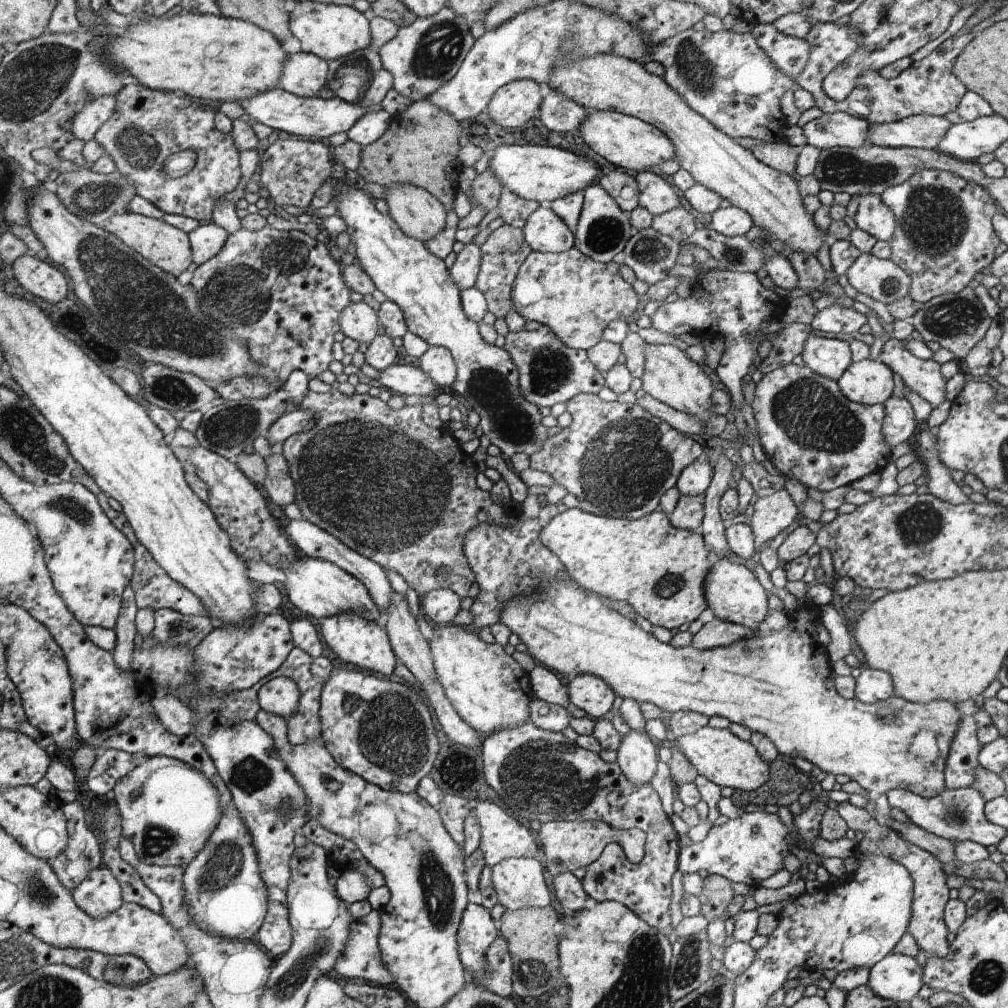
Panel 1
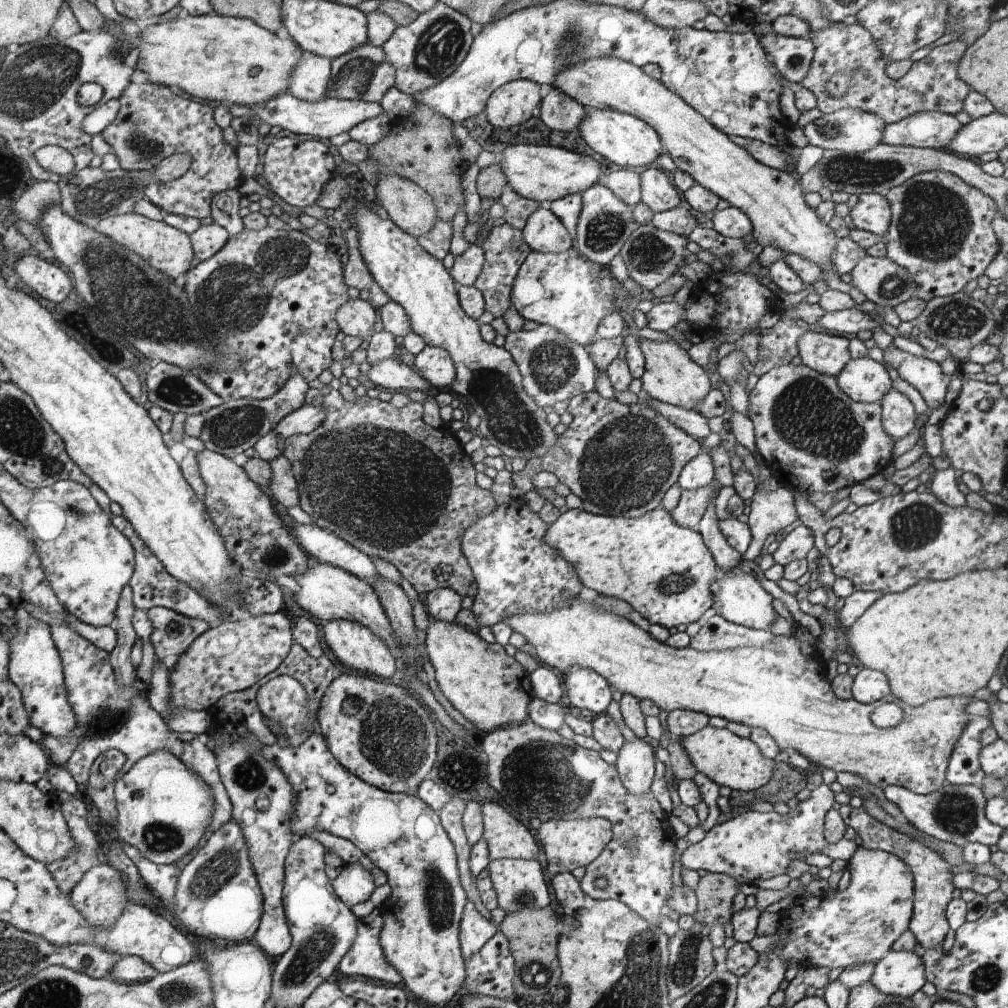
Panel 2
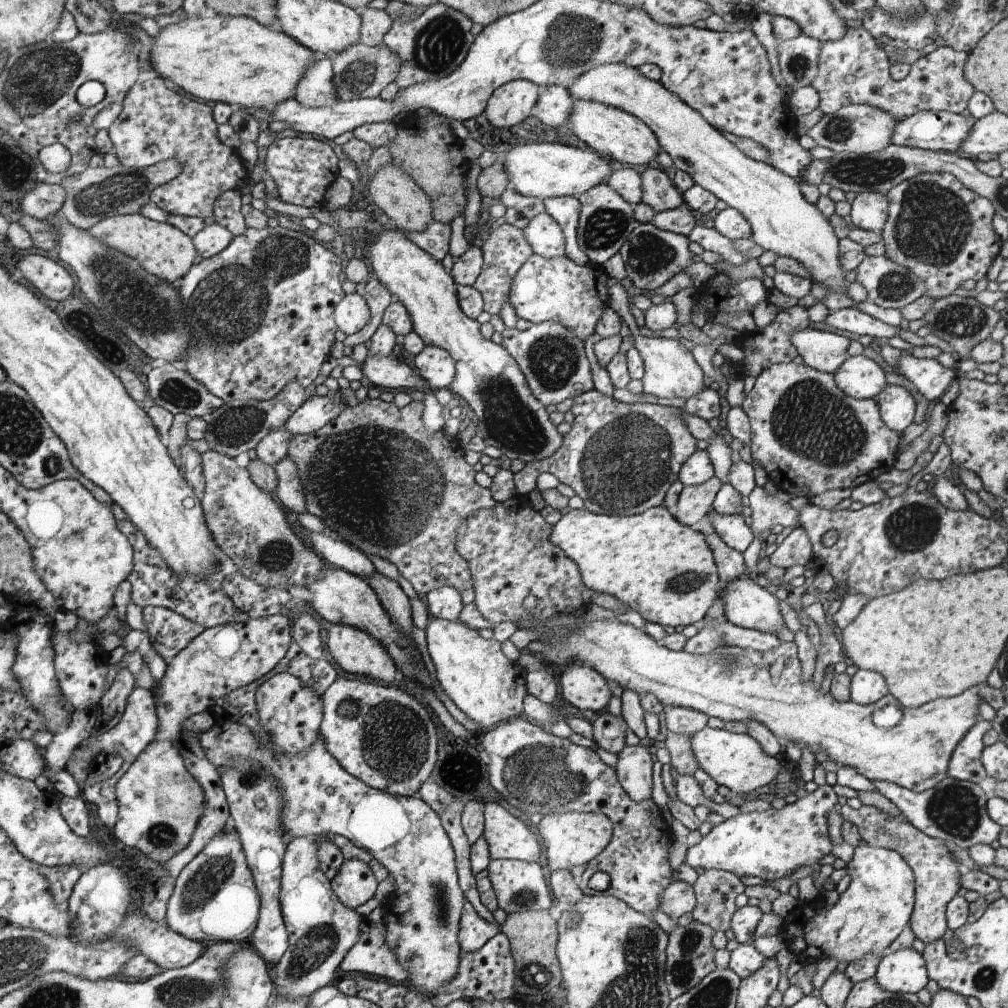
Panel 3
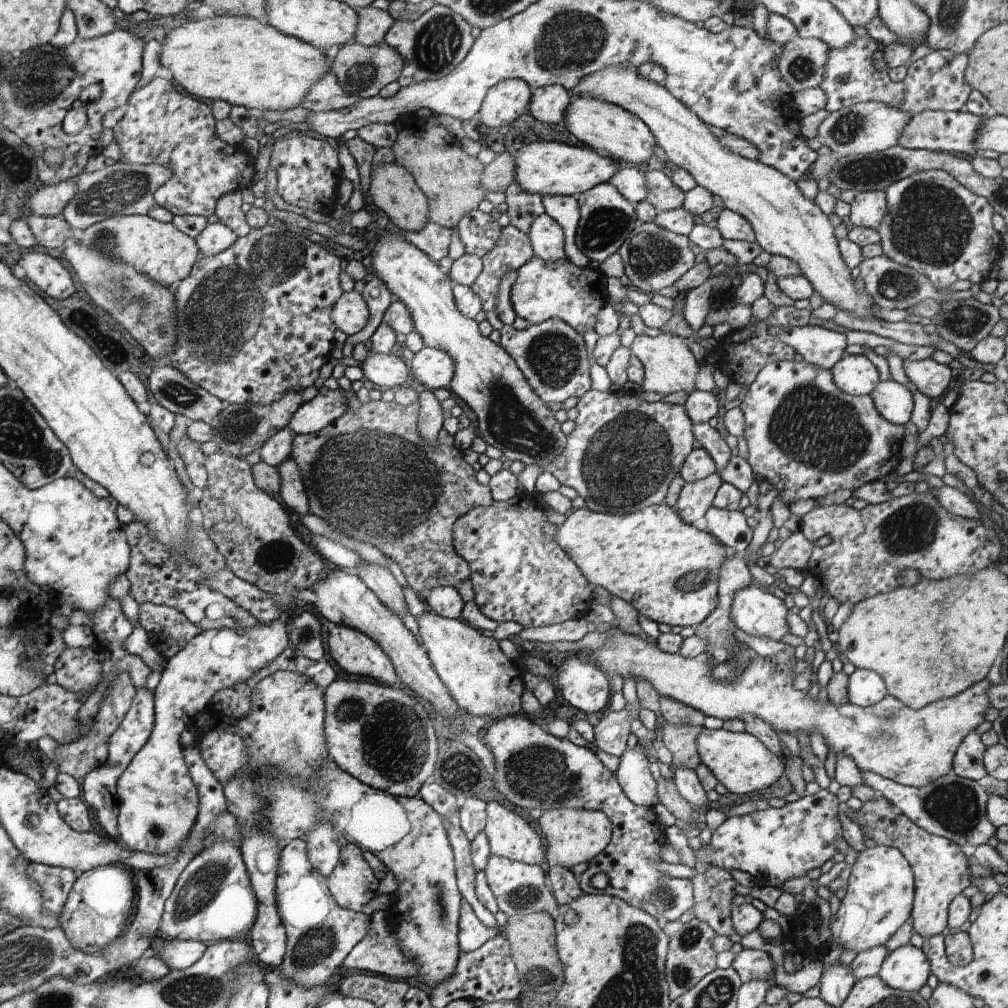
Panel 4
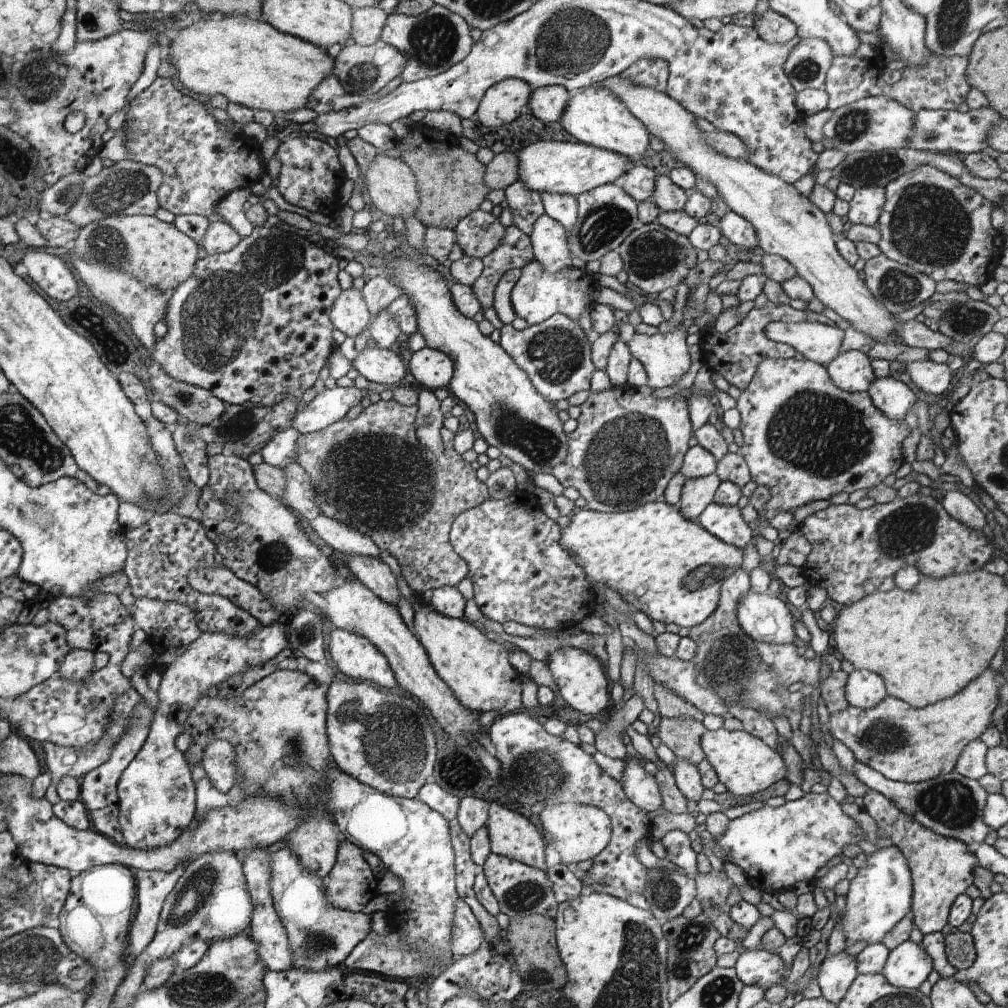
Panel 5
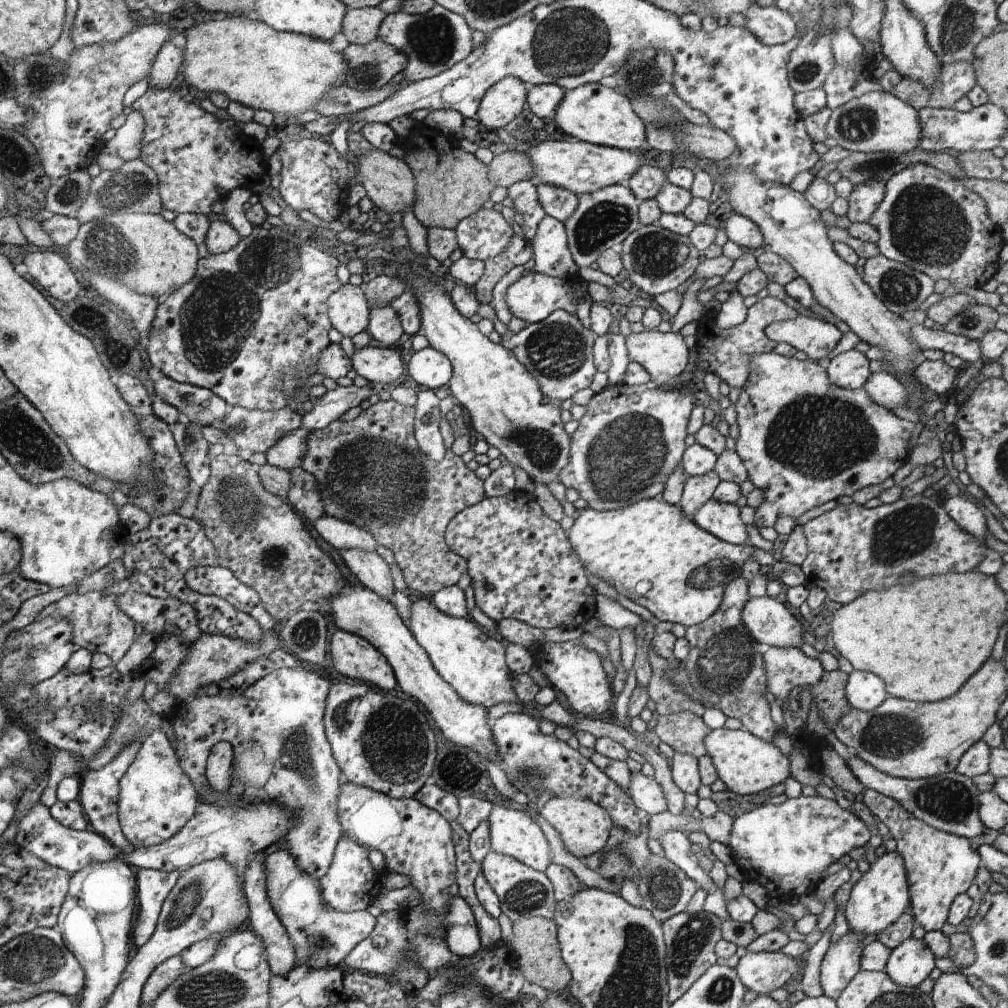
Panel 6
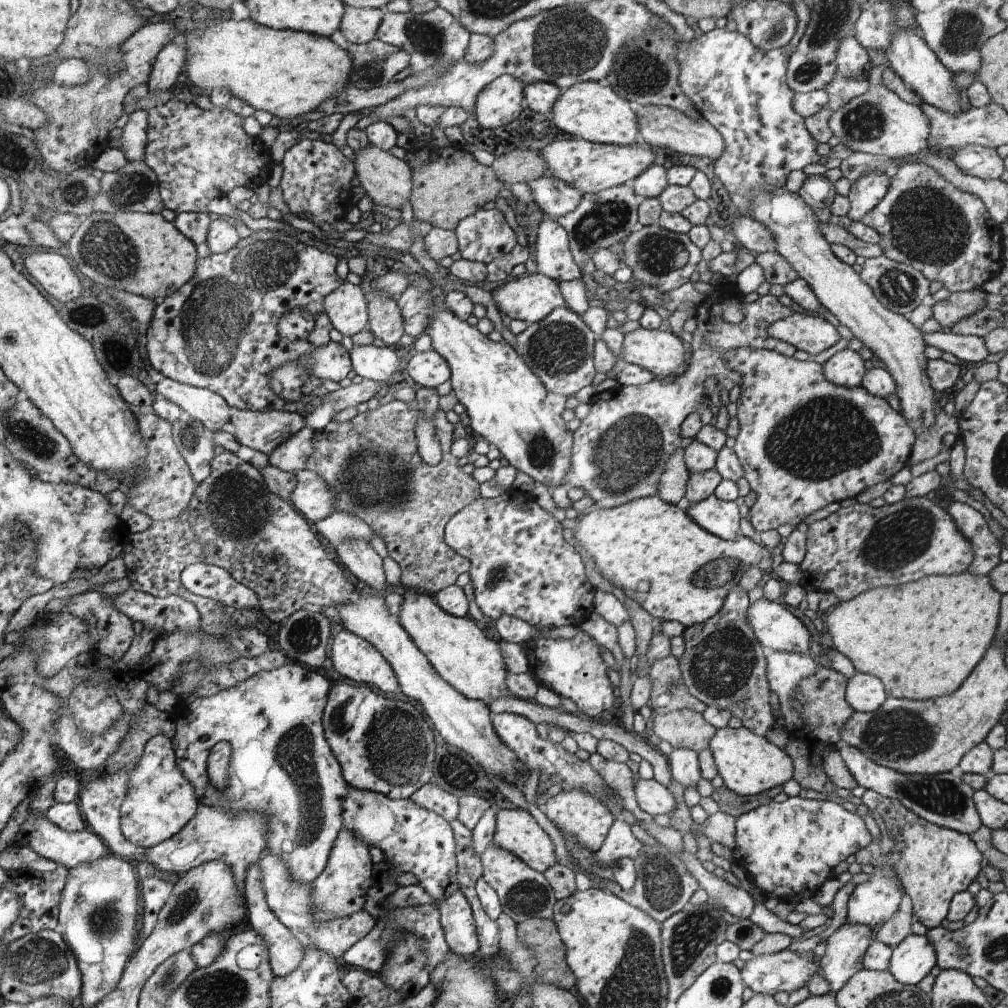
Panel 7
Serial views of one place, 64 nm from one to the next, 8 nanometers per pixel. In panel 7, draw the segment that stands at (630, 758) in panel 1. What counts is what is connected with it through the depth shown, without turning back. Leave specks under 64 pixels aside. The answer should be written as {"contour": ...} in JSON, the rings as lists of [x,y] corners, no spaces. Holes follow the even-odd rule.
{"contour":[[[654,777],[650,780],[640,778],[634,787],[636,802],[634,807],[643,812],[656,815],[670,815],[674,812],[676,800],[671,792],[666,790],[666,786],[656,781]]]}

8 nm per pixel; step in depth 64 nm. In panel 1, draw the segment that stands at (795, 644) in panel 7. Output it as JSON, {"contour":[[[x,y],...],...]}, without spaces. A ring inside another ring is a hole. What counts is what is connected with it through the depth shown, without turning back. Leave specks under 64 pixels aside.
{"contour":[[[728,557],[719,559],[713,565],[709,575],[706,577],[706,600],[709,601],[709,608],[713,610],[716,617],[731,623],[740,624],[750,629],[761,629],[760,622],[764,623],[766,612],[768,612],[768,596],[756,576],[739,563],[739,559]]]}

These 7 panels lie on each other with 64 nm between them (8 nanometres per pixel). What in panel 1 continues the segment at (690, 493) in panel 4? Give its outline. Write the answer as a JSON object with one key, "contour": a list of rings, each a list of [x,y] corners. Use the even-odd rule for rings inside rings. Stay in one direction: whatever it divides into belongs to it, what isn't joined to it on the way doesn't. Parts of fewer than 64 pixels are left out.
{"contour":[[[706,494],[680,495],[680,500],[676,503],[676,508],[669,513],[670,524],[676,528],[684,530],[696,530],[702,524]]]}

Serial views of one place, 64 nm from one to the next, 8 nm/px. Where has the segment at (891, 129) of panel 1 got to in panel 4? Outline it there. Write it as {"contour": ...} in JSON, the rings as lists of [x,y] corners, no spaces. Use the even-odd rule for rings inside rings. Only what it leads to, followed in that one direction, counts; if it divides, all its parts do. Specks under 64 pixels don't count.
{"contour":[[[922,111],[910,117],[908,126],[902,130],[902,136],[898,138],[898,145],[907,149],[973,155],[976,152],[976,136],[984,122],[984,117],[960,111]]]}

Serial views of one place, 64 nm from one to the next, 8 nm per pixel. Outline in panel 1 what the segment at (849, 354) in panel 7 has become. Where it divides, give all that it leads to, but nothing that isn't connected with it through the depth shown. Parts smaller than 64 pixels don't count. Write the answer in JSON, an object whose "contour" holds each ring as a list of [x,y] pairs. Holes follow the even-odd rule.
{"contour":[[[878,359],[852,361],[837,383],[842,394],[851,401],[884,405],[894,392],[894,372]]]}

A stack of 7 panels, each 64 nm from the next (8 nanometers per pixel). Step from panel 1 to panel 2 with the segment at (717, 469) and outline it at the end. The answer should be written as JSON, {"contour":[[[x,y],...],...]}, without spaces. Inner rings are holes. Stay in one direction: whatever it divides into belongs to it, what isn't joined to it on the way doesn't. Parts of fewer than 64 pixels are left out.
{"contour":[[[716,484],[714,494],[710,498],[710,506],[708,506],[704,516],[698,523],[698,532],[704,537],[710,552],[716,558],[718,568],[722,570],[738,570],[743,561],[743,555],[726,542],[724,533],[718,526],[719,518],[716,516],[716,508],[714,508],[714,500],[716,500],[716,496],[718,496],[718,492],[722,487],[722,484]]]}

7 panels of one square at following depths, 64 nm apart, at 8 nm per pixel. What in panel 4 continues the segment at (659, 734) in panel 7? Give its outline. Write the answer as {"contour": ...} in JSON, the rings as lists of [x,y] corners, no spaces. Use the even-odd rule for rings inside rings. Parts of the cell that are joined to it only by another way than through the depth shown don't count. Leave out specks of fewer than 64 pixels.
{"contour":[[[668,722],[662,728],[662,740],[665,747],[672,752],[671,766],[673,769],[688,768],[695,770],[701,763],[696,740],[703,726],[672,726]]]}

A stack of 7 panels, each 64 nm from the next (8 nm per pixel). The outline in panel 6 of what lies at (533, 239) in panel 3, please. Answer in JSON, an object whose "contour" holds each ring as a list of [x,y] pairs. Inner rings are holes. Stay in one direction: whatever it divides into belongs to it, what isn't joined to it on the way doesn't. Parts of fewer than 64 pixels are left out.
{"contour":[[[546,215],[531,240],[534,270],[554,278],[578,276],[579,266],[569,249],[568,229],[562,221]]]}

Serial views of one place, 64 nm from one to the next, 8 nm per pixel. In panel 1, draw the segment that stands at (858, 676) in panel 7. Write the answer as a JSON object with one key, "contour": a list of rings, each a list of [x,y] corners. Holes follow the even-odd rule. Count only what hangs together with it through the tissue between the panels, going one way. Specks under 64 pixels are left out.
{"contour":[[[862,669],[861,675],[856,678],[854,694],[860,702],[868,704],[882,702],[895,696],[894,682],[889,672],[880,669]]]}

